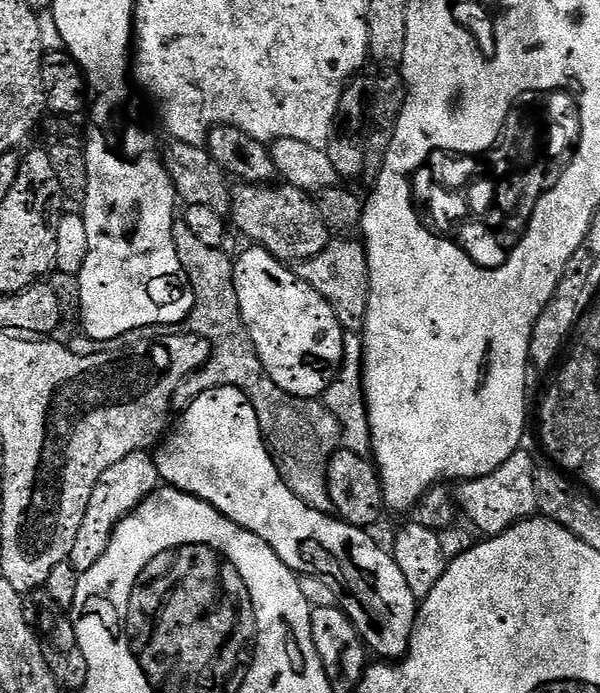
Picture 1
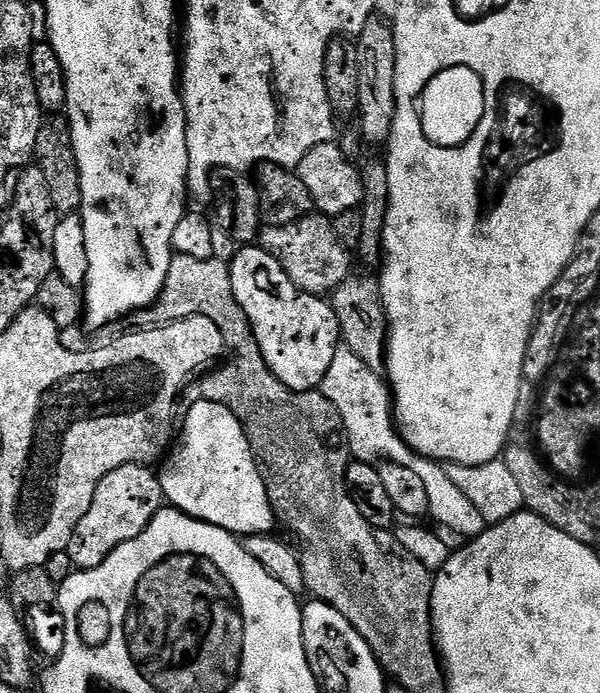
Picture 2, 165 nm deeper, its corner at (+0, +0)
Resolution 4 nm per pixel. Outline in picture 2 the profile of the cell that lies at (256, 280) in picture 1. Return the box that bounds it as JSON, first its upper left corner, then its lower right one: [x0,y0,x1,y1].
[230,246,342,392]

